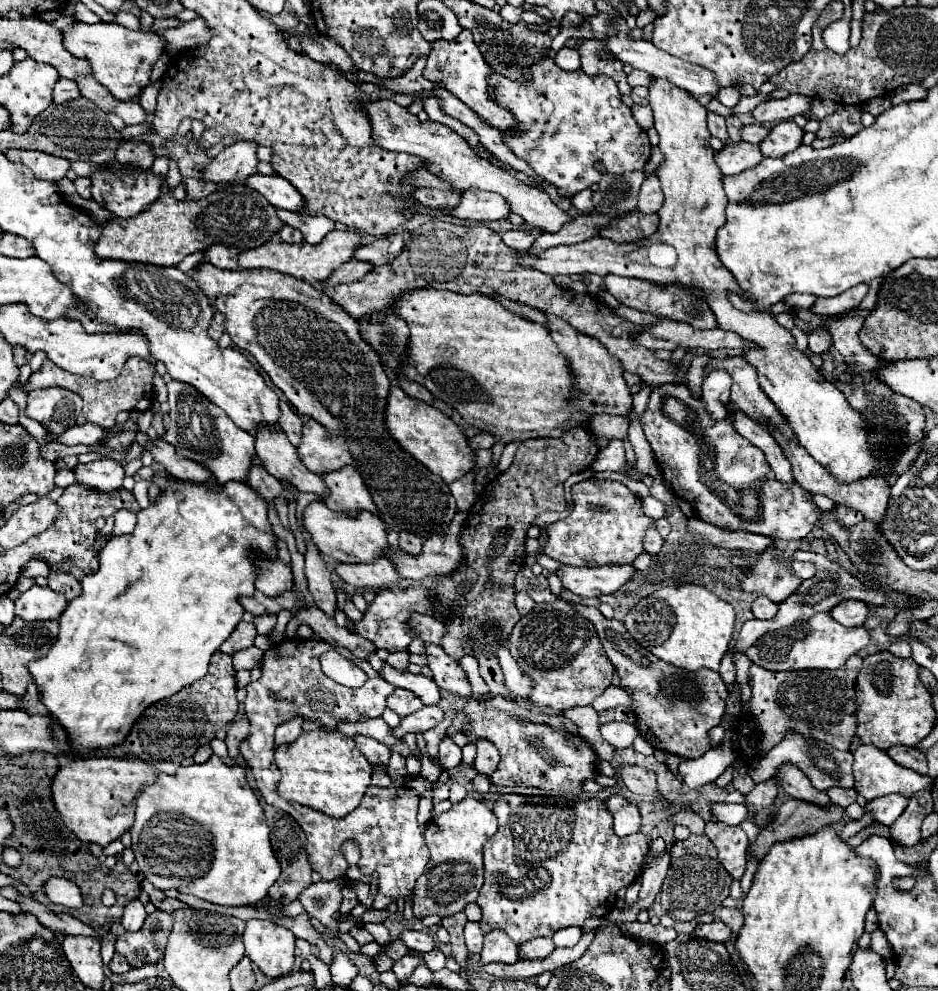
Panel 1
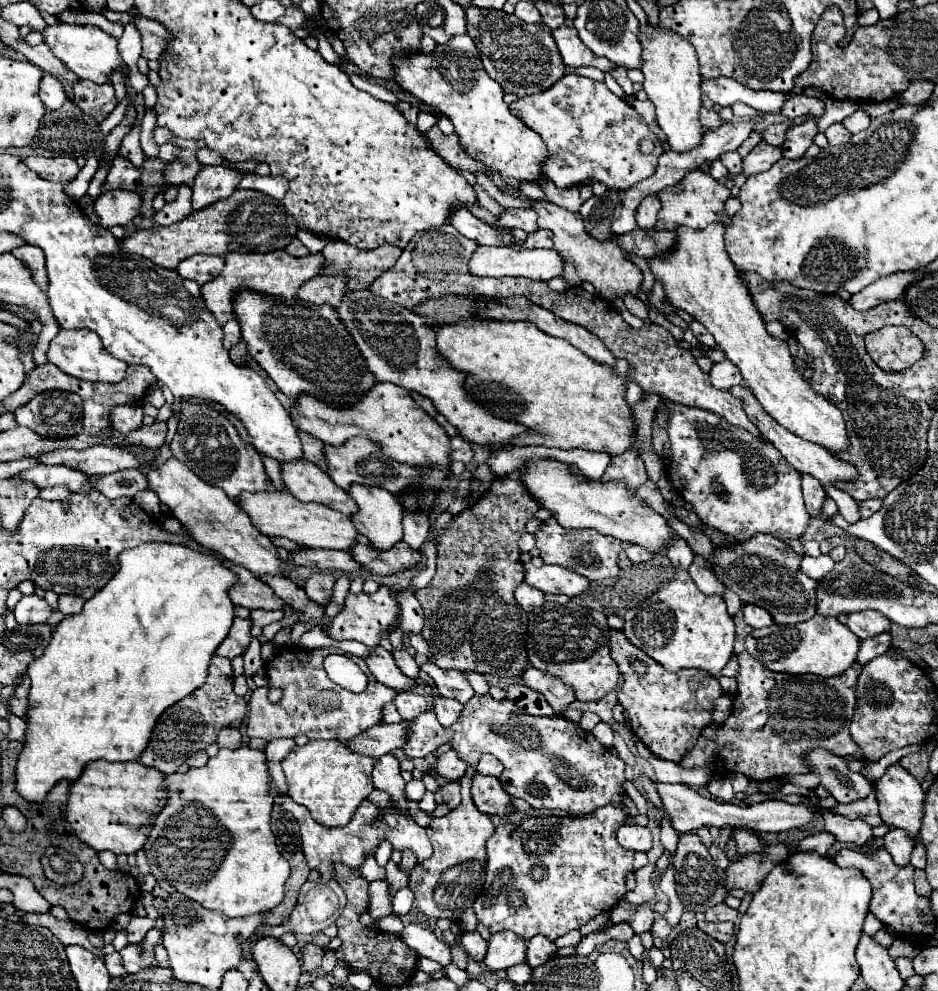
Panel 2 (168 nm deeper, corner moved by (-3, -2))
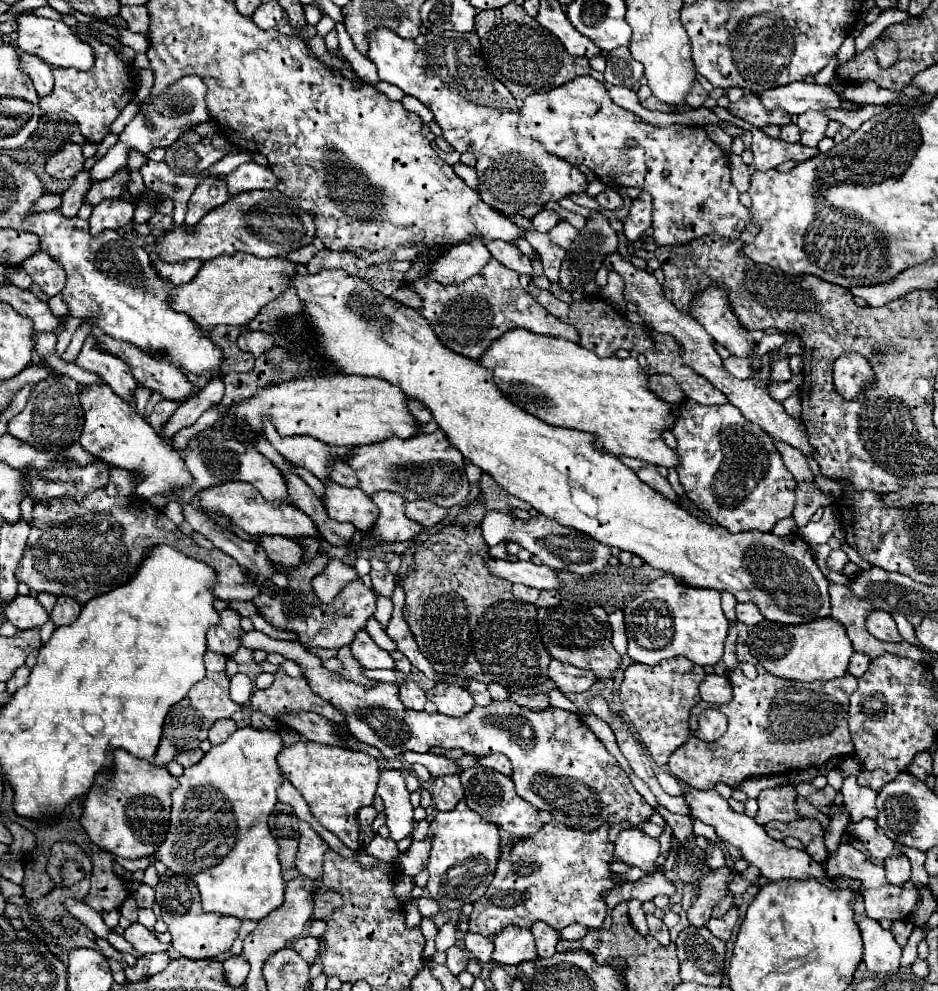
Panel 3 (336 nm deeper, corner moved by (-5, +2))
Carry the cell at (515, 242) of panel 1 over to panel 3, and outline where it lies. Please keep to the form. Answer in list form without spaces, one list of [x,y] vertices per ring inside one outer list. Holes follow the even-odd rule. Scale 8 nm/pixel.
[[[560,221],[556,227],[552,227],[552,229],[548,231],[550,241],[552,241],[554,245],[564,247],[564,249],[568,249],[568,247],[570,247],[570,243],[574,241],[574,237],[576,237],[576,235],[578,235],[578,229],[574,229],[568,221]]]

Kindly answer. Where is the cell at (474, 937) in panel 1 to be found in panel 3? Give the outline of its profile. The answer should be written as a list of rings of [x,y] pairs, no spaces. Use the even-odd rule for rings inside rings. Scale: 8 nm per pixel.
[[[468,931],[466,937],[464,937],[464,945],[466,945],[466,949],[468,949],[478,961],[482,961],[482,963],[490,961],[490,955],[492,955],[492,951],[494,951],[492,939],[474,935],[474,933],[470,933],[470,931]]]

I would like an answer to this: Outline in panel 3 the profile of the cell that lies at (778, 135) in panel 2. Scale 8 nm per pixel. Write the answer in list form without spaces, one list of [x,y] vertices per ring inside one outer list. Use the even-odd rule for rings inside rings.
[[[788,123],[780,129],[780,139],[788,141],[788,143],[798,143],[800,135],[798,135],[798,125],[796,123]]]

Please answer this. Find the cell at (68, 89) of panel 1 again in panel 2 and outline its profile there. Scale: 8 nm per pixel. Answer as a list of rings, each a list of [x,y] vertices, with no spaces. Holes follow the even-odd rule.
[[[44,75],[40,81],[40,99],[48,109],[58,109],[60,105],[64,105],[64,101],[68,97],[66,97],[66,91],[56,77]]]

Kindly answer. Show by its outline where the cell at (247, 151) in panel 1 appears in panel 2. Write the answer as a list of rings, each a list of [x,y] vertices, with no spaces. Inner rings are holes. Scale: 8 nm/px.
[[[226,165],[202,167],[192,183],[192,209],[200,211],[210,207],[216,201],[222,201],[234,193],[238,181],[242,179],[240,173]]]

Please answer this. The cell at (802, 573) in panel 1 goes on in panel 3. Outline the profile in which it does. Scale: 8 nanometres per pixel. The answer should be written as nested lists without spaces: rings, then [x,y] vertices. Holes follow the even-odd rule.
[[[832,551],[828,561],[826,561],[826,569],[830,569],[830,571],[842,571],[846,561],[848,561],[848,557],[846,557],[844,551]]]

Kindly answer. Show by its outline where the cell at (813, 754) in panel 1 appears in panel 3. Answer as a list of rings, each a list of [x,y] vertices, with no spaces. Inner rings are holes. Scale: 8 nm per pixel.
[[[854,775],[844,779],[844,785],[842,785],[840,793],[844,795],[844,805],[848,805],[848,809],[850,809],[850,819],[852,821],[862,821],[864,817],[874,819],[878,815],[878,809],[874,805],[876,791],[858,785]]]

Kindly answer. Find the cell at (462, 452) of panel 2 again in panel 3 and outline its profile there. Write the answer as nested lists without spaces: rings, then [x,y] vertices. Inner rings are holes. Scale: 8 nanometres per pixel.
[[[442,429],[434,433],[418,433],[412,439],[384,439],[372,445],[352,447],[348,453],[348,465],[354,469],[360,489],[368,495],[376,491],[392,491],[406,501],[428,499],[442,507],[454,507],[464,503],[468,495],[468,479],[464,475],[464,457],[450,445]]]

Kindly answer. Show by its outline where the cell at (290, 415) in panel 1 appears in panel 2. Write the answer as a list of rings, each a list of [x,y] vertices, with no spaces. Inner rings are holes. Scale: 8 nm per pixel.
[[[298,431],[298,433],[300,433],[300,439],[302,439],[302,445],[304,445],[304,455],[306,455],[306,459],[308,459],[310,463],[322,467],[322,471],[328,471],[322,441],[316,441],[314,437],[310,437],[310,435],[302,433],[302,431]]]

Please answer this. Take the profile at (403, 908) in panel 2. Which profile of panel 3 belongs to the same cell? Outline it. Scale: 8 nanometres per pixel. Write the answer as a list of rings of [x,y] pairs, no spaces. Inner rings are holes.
[[[418,897],[418,899],[414,899],[414,903],[418,905],[418,911],[424,915],[424,917],[432,917],[432,915],[436,915],[440,909],[438,909],[438,903],[436,901],[432,901],[430,897]]]

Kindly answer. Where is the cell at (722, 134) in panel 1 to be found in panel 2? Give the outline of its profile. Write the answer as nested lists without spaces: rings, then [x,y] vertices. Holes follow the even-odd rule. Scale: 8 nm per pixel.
[[[702,107],[702,109],[700,109],[700,123],[702,123],[706,129],[716,129],[716,127],[720,127],[718,113],[716,113],[714,109]]]

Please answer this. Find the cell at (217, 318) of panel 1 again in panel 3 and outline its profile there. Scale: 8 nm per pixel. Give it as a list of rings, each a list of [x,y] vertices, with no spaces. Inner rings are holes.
[[[244,329],[242,335],[238,337],[238,347],[240,347],[242,351],[252,353],[254,357],[262,355],[264,351],[270,351],[274,343],[276,343],[274,335],[264,333],[264,331],[250,331],[250,329]]]

